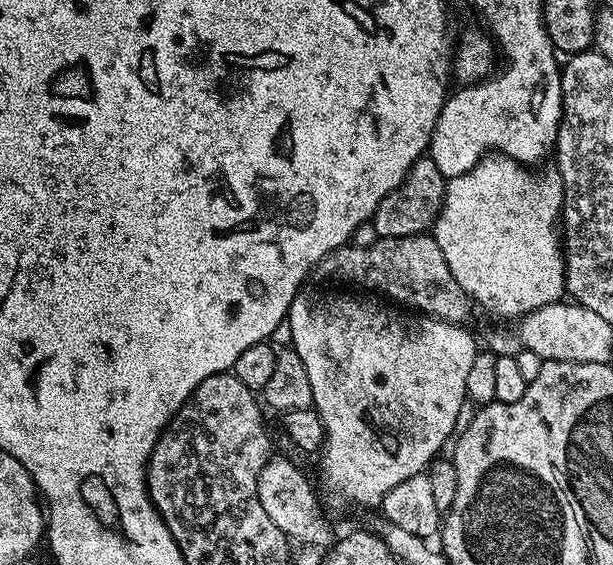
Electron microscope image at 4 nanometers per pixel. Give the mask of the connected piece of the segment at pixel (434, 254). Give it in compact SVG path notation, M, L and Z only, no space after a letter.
M429 232L399 238L378 238L371 248L343 245L320 262L315 274L329 282L346 282L349 285L346 287L384 296L410 311L430 314L444 322L464 323L471 307L469 295L459 288L455 276L451 276L451 268L447 268L447 260L443 260L443 248L439 248Z

